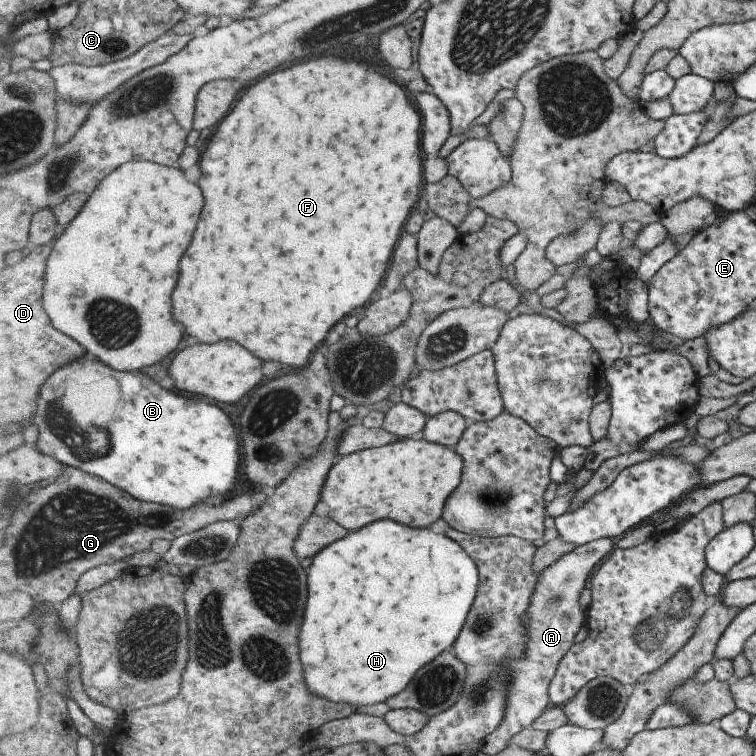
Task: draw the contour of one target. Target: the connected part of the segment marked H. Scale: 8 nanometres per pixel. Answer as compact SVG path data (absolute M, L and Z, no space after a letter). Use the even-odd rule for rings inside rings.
M391 520L351 531L321 550L307 572L309 604L299 640L307 686L317 696L358 708L397 696L423 666L457 643L481 584L476 561L446 532L413 530Z

